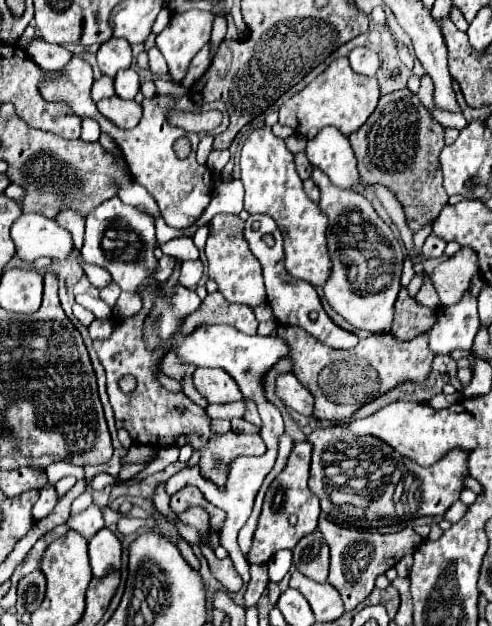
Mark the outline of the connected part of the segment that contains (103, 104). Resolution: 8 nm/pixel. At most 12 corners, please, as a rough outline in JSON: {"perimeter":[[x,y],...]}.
{"perimeter":[[117,95],[101,99],[97,109],[121,129],[133,129],[143,115],[135,101]]}

